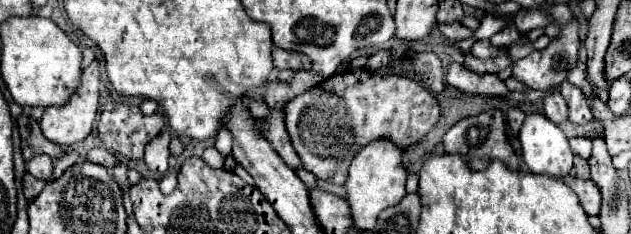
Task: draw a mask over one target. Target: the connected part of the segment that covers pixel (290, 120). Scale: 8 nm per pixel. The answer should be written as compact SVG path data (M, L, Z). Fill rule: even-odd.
M369 69L335 73L321 85L291 99L285 109L285 127L291 143L307 171L323 181L345 185L353 157L371 141L389 135L399 147L421 141L439 119L439 103L419 81L387 75L379 77Z

